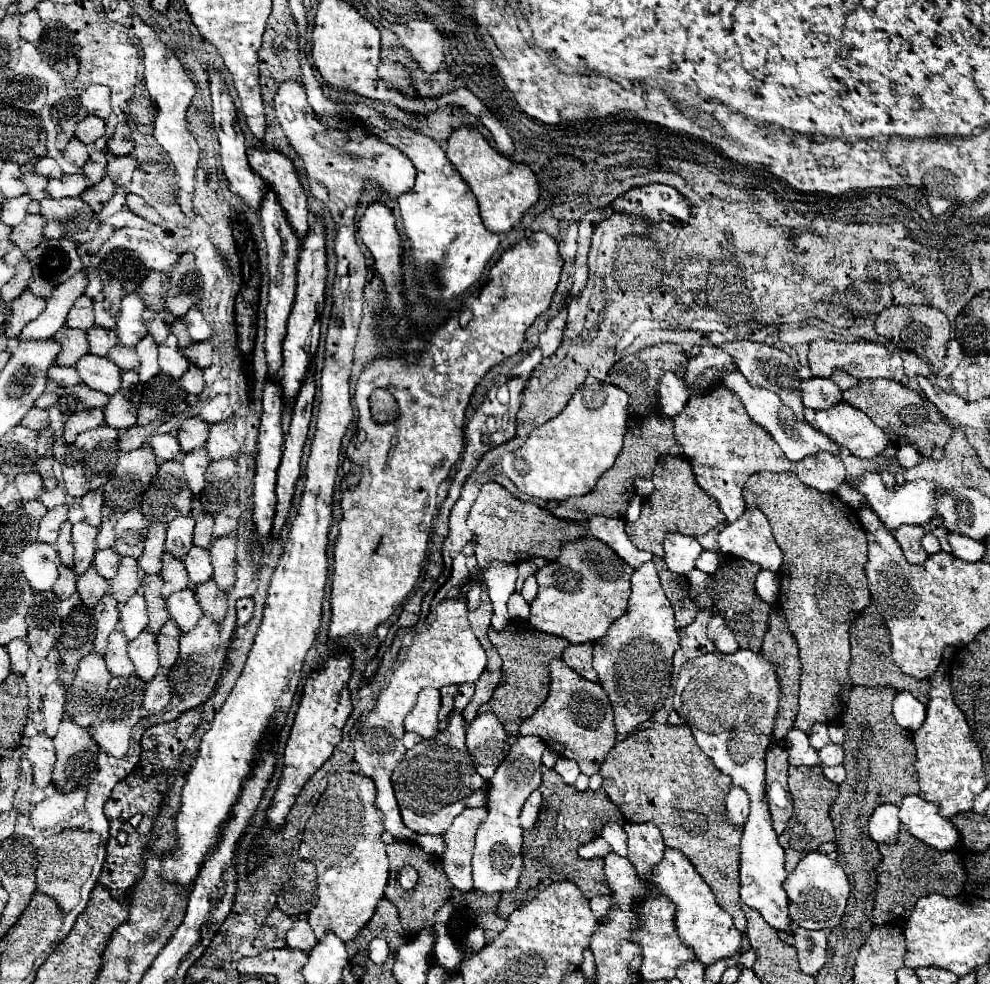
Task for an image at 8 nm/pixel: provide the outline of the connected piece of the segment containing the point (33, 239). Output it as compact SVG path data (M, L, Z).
M29 214L19 226L15 226L11 230L11 242L23 250L23 254L27 254L29 250L33 250L41 240L43 240L43 224L45 224L45 218L39 216L39 214Z

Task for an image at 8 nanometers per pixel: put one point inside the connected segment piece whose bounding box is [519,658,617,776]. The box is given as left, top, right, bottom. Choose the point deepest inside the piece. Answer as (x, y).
(576, 720)

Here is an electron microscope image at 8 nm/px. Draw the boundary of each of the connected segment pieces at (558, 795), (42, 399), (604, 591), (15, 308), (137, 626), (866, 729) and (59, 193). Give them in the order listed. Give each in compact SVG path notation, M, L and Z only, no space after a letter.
M543 766L543 782L539 786L543 792L543 808L539 812L539 820L533 826L533 830L523 832L523 876L519 880L519 888L511 894L503 894L499 900L499 914L507 918L513 910L517 910L523 900L525 892L529 888L537 888L539 882L543 880L571 880L575 882L587 898L599 896L599 894L609 894L611 888L605 882L603 874L603 858L591 858L583 860L577 854L577 848L591 842L593 838L601 836L601 828L607 822L617 822L625 824L621 812L617 810L615 804L607 798L605 790L577 790L575 786L567 784L555 770L549 770Z
M47 382L47 390L37 398L37 402L35 402L35 406L37 408L41 408L41 410L47 410L51 404L55 404L57 402L57 398L59 398L59 390L57 390L59 386L55 386L55 382Z
M591 536L565 542L557 560L549 562L535 574L539 594L531 602L529 622L533 628L565 638L571 644L595 642L625 614L631 576L633 568L627 566L627 562L623 562L605 542Z
M25 290L19 298L15 298L15 302L11 302L11 318L5 328L5 336L7 338L19 336L23 326L29 324L31 320L35 320L43 310L45 310L45 300L33 296L29 290Z
M133 594L119 610L119 628L127 640L135 640L147 628L147 622L145 598L141 594Z
M855 686L849 694L849 702L845 708L845 714L841 718L841 726L845 728L845 762L843 766L847 768L847 780L839 788L839 798L831 804L831 820L835 826L835 846L839 854L839 864L843 866L851 894L847 900L847 910L843 914L845 922L845 936L861 936L861 944L865 942L869 930L873 928L871 914L873 914L873 892L875 892L875 868L877 862L881 860L881 854L877 850L877 842L871 840L867 832L867 820L873 814L875 806L881 802L891 802L897 804L907 796L907 794L919 794L919 784L917 784L917 774L915 774L915 746L913 746L913 736L909 730L903 730L893 714L891 714L891 702L893 702L895 690L891 686Z
M67 174L57 180L49 180L47 192L51 198L67 198L67 196L79 196L83 190L91 186L91 180L83 174Z

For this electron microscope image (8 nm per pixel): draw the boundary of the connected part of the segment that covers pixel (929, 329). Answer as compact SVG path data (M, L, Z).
M895 306L883 310L883 314L875 322L875 330L879 336L885 336L895 348L907 350L917 354L919 358L927 360L937 372L937 368L943 364L945 352L947 352L947 342L949 342L949 320L945 314L937 308L931 306Z

